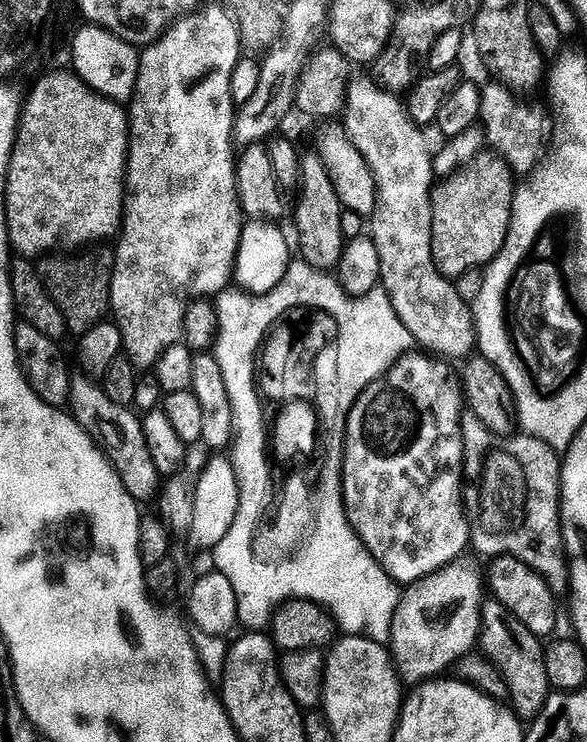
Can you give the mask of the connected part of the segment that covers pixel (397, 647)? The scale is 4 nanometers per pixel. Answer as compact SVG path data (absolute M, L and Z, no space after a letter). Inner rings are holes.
M453 562L445 568L440 568L426 579L418 581L417 584L407 585L406 591L400 597L400 604L393 615L392 632L390 639L390 655L395 663L396 671L403 683L408 686L418 686L423 682L435 680L448 667L455 665L466 654L464 648L472 635L477 635L482 624L482 608L480 612L480 584L482 588L482 576L475 572L465 562ZM424 592L428 592L428 600L436 604L436 612L445 612L446 616L442 622L424 624ZM460 600L460 612L458 616L450 616L450 612L456 612L456 602Z

